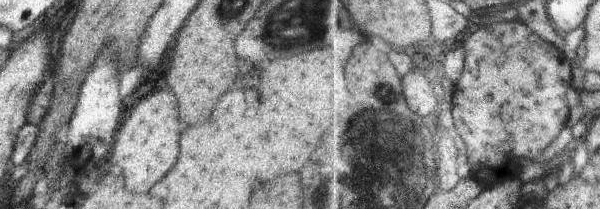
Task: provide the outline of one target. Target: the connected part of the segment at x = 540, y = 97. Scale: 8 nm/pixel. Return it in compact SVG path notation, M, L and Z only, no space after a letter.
M519 20L482 24L463 44L466 48L465 73L461 81L455 84L450 108L454 121L457 120L457 133L466 142L473 175L479 182L480 190L484 192L487 188L520 179L521 176L527 180L527 160L539 160L547 146L551 146L559 134L571 126L571 87L575 87L572 60L563 50L543 40L537 32Z

